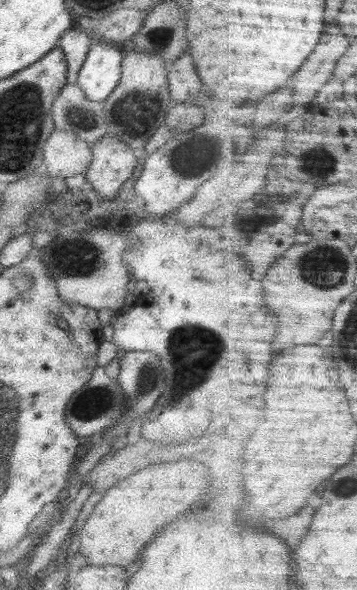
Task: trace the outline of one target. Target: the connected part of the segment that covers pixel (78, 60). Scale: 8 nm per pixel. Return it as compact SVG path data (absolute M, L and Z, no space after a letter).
M68 31L63 32L58 41L59 47L65 55L68 67L67 83L76 83L78 72L84 63L88 49L92 45L90 33L86 31Z

